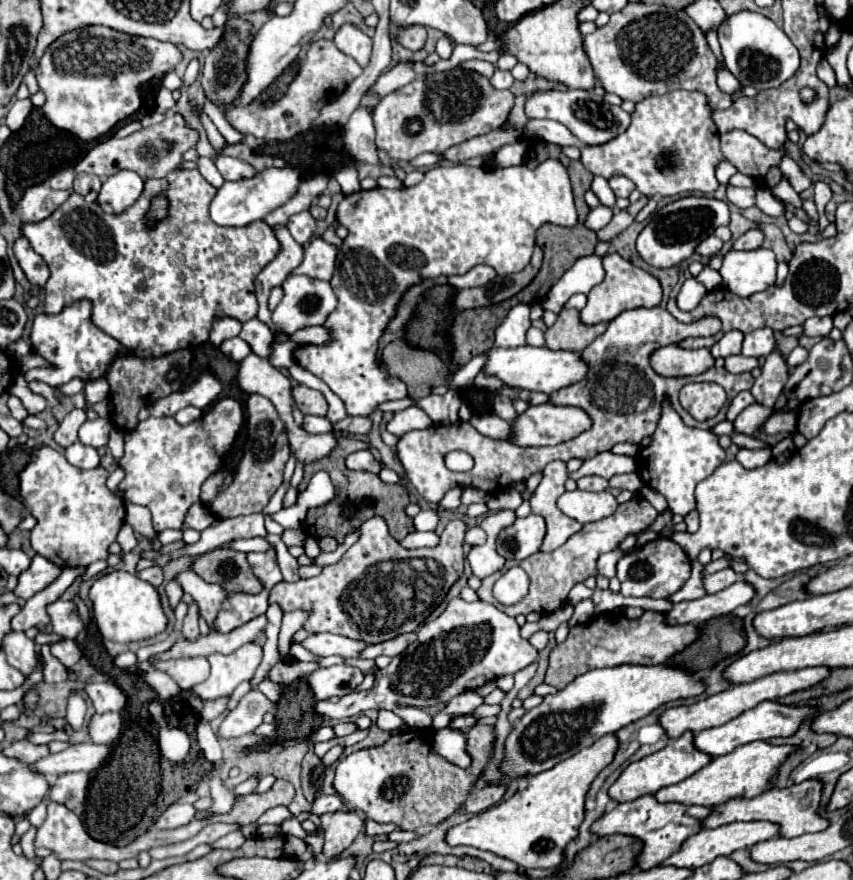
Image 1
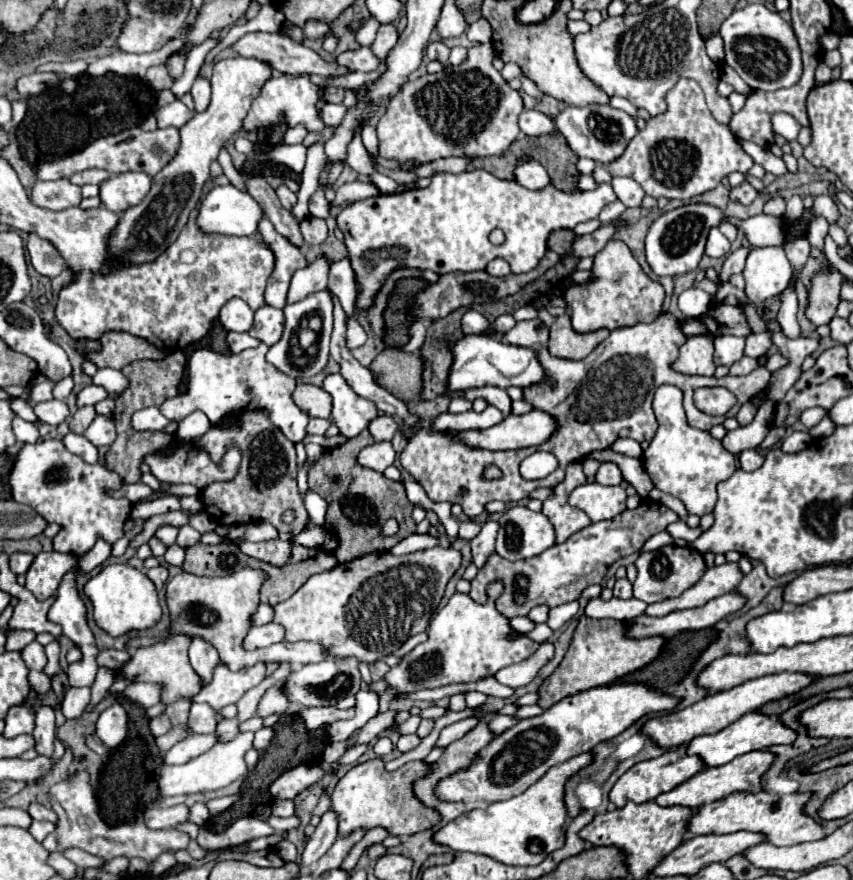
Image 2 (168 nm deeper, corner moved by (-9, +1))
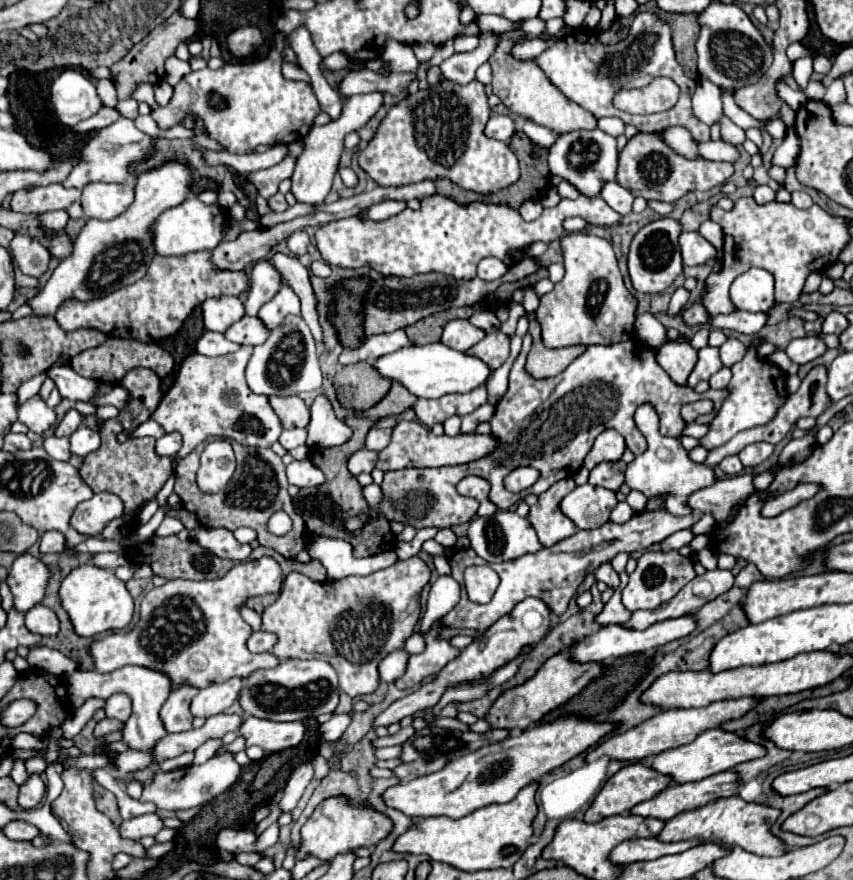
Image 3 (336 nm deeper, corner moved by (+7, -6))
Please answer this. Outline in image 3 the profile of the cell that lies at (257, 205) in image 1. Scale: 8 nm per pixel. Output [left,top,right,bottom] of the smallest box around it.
[154,199,226,255]

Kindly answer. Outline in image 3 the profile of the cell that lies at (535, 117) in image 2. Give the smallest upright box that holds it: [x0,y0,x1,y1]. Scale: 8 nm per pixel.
[484,115,516,143]

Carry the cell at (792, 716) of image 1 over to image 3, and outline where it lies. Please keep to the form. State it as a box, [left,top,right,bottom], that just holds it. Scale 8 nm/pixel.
[652,727,766,783]

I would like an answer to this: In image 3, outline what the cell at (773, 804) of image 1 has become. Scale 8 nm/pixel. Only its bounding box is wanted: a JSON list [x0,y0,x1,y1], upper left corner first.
[658,797,786,855]

